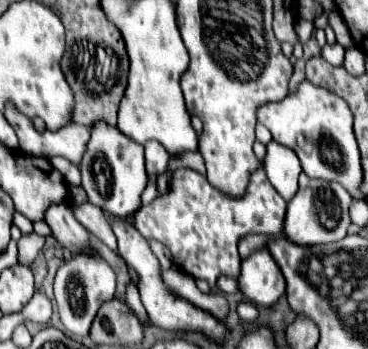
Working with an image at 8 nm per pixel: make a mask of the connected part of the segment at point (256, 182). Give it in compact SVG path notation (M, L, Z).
M179 167L173 177L171 193L157 197L137 213L137 231L145 239L165 243L181 271L193 275L195 279L209 281L211 287L215 287L215 279L219 275L237 277L241 263L241 257L237 255L237 241L249 233L283 233L287 213L287 203L269 183L265 169L255 169L253 177L255 179L247 183L245 195L235 199L209 185L209 181L195 169Z

